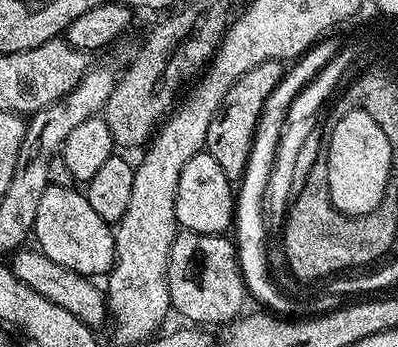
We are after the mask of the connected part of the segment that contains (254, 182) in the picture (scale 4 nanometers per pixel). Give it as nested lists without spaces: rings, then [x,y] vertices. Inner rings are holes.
[[[283,84],[275,86],[263,104],[263,114],[259,114],[259,126],[255,130],[255,142],[251,146],[251,158],[247,158],[247,170],[239,181],[235,192],[235,243],[237,258],[241,262],[241,273],[245,279],[245,286],[250,297],[258,300],[262,309],[282,318],[294,315],[298,301],[285,296],[273,284],[269,275],[268,258],[266,256],[267,242],[265,242],[265,228],[267,217],[263,214],[261,203],[266,199],[268,179],[276,158],[276,148],[279,146],[281,135],[288,123],[295,105],[302,99],[306,88],[301,84]]]

